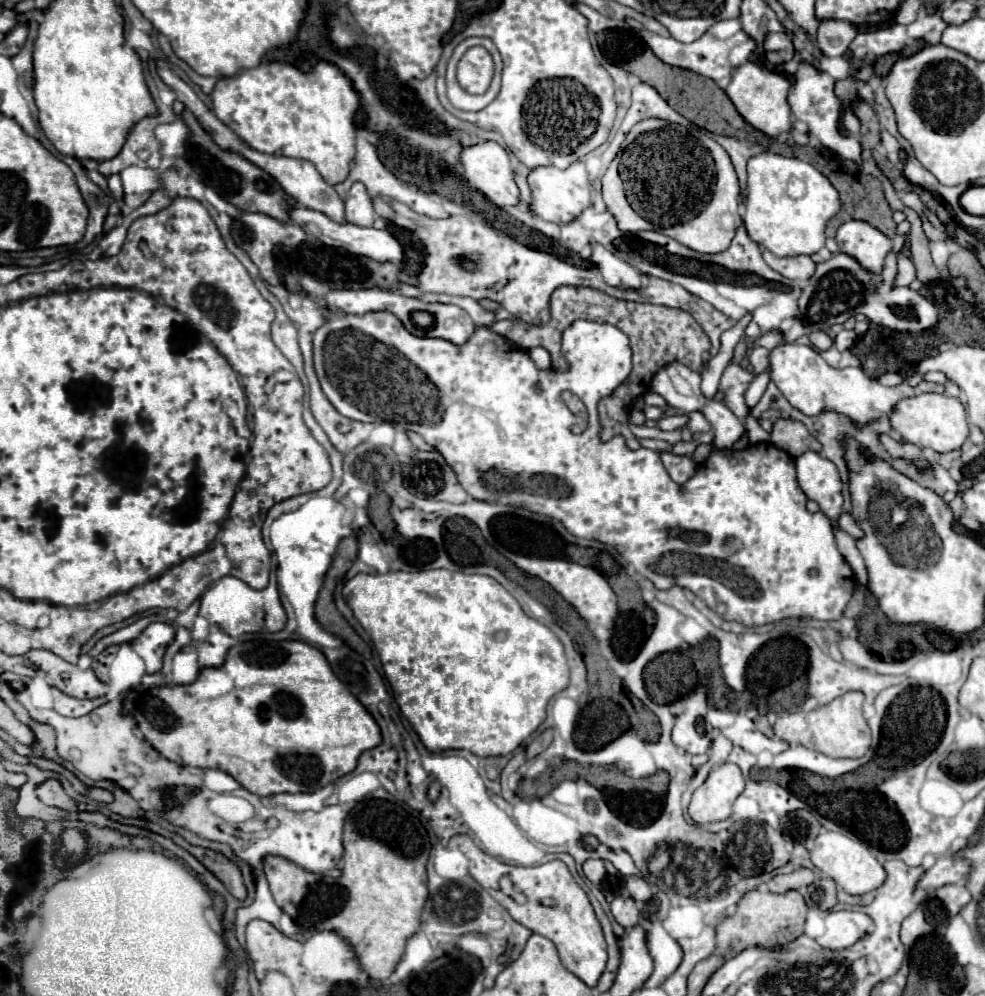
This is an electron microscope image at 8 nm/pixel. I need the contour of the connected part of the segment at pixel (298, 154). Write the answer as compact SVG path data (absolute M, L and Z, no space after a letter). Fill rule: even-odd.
M320 60L312 72L300 72L286 62L260 64L232 78L218 80L212 102L214 114L250 148L264 154L308 160L332 186L346 180L356 154L354 114L360 108L360 94L334 64ZM282 66L286 68L286 80L282 80Z

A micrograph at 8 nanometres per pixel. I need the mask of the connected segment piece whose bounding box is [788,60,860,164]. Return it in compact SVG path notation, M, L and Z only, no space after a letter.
M802 60L800 66L798 66L798 72L794 74L794 84L792 84L792 92L788 96L788 104L792 108L792 114L798 120L804 120L810 126L810 134L816 136L826 148L834 150L842 160L852 160L852 162L860 164L860 144L858 144L858 140L842 136L840 130L838 130L842 102L834 94L834 84L836 84L836 80L830 74L826 74L824 70L818 70L814 64Z

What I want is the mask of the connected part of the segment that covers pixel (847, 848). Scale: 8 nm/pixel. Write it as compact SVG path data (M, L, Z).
M820 832L814 840L812 848L812 864L822 870L828 878L832 878L842 890L848 894L866 894L882 886L886 880L886 870L878 864L878 860L868 852L868 846L862 840L856 840L856 836L844 836L840 832Z

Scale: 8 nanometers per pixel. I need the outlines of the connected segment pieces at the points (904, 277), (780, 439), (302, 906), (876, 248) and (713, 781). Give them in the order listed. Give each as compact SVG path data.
M898 258L898 272L894 278L894 286L908 286L916 278L916 270L912 268L912 262L908 258Z
M778 418L774 422L770 442L794 458L804 454L806 450L820 452L820 442L806 430L806 426L790 418Z
M346 824L344 830L344 868L340 880L322 878L310 872L304 872L302 868L296 868L290 860L268 856L264 860L264 872L270 882L270 890L274 894L276 904L300 926L302 932L322 932L332 930L340 934L350 948L354 950L356 958L362 964L362 970L368 974L370 980L386 980L394 972L396 964L400 962L406 940L414 936L420 930L420 914L422 906L428 898L428 880L426 876L426 854L420 854L414 858L404 858L396 852L392 852L388 846L384 846L378 840L362 840L356 830L352 830L350 824Z
M860 220L844 222L838 228L836 242L840 246L840 252L858 260L860 266L872 274L882 272L884 258L892 250L892 240Z
M724 762L712 768L706 782L694 792L688 814L696 824L712 824L726 820L734 800L744 790L744 778L736 764Z

